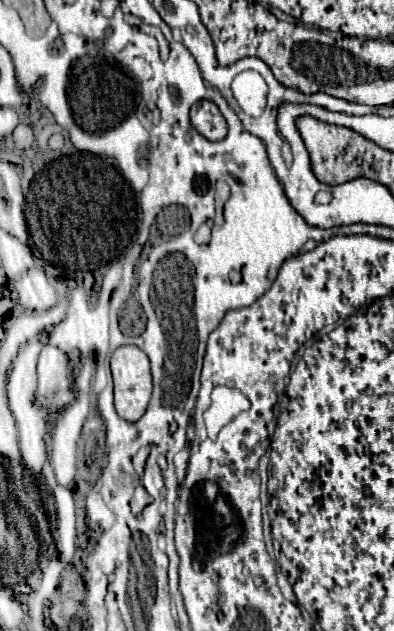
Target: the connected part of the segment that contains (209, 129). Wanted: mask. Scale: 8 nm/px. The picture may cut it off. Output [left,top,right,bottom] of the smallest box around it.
[191,100,227,140]

